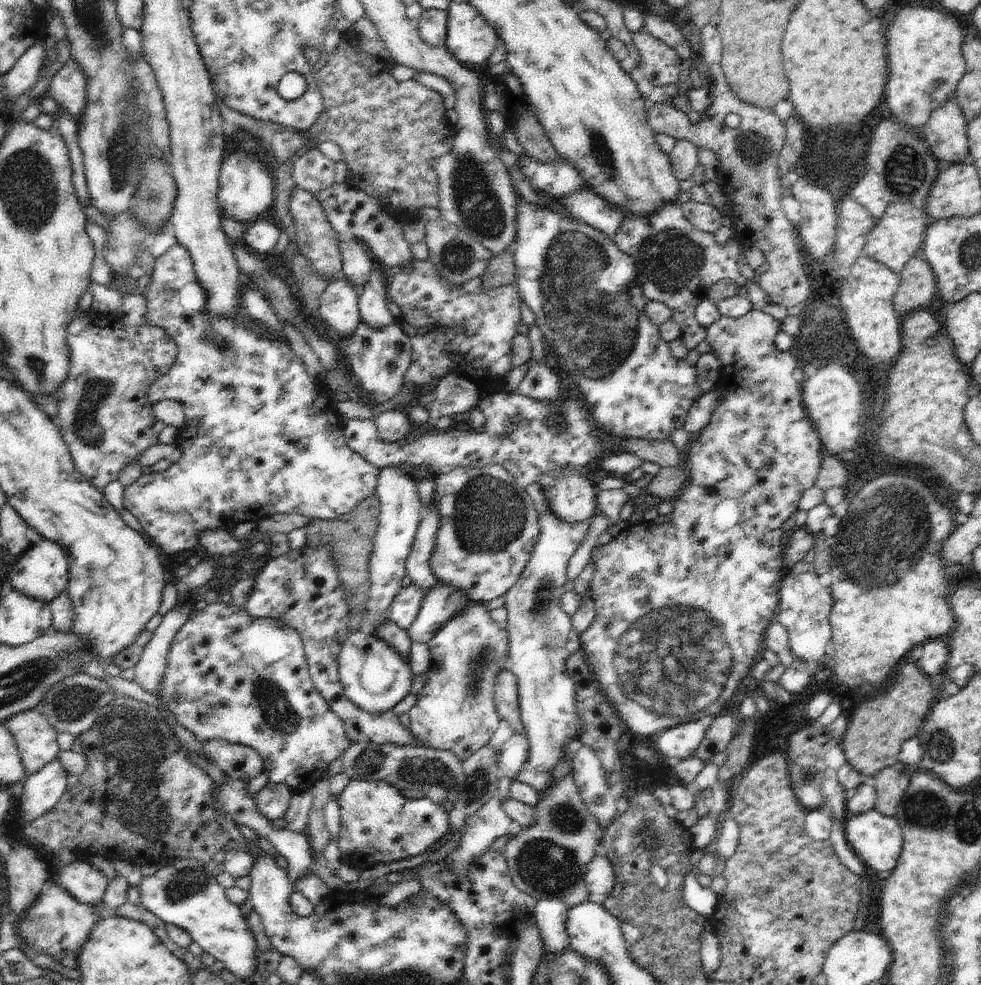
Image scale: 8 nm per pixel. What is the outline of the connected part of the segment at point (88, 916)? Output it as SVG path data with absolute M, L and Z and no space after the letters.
M51 878L47 882L47 890L43 892L39 904L35 904L29 912L27 918L23 920L21 928L15 928L15 932L23 932L23 936L19 936L29 948L39 950L41 954L53 954L55 960L57 956L61 956L63 952L69 950L69 956L63 958L65 964L71 964L75 958L81 956L83 946L91 940L91 932L95 930L95 926L101 922L99 918L99 910L103 906L87 906L81 904L75 896L71 896L71 892L61 892L63 888Z

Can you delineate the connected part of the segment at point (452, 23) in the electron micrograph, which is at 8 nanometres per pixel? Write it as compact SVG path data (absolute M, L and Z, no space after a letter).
M451 2L447 10L447 42L445 48L459 64L479 66L491 58L501 44L495 30L469 2Z

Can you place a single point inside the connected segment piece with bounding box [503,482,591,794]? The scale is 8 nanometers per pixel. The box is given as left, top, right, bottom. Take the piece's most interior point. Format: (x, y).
(537, 629)

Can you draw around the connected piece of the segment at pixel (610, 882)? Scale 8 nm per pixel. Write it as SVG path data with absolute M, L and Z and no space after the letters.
M595 856L585 868L583 884L589 892L589 902L595 902L601 906L609 898L615 886L615 872L613 872L611 862L607 858Z

